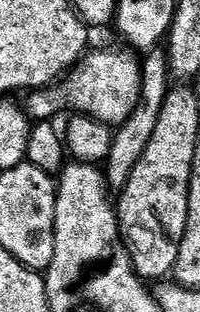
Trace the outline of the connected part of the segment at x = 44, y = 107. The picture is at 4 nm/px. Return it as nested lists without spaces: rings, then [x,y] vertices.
[[[92,50],[84,56],[83,62],[66,76],[65,84],[60,91],[40,89],[26,96],[25,110],[32,120],[47,121],[59,111],[59,106],[72,107],[72,112],[80,116],[87,116],[97,122],[110,125],[122,125],[127,122],[127,118],[135,111],[135,106],[139,103],[139,93],[141,90],[141,63],[134,59],[134,54],[118,55],[115,51],[95,51]]]

